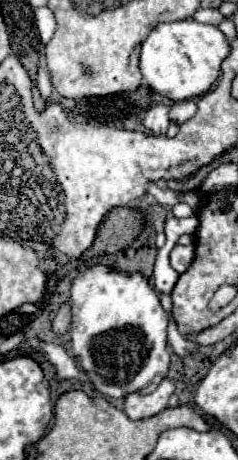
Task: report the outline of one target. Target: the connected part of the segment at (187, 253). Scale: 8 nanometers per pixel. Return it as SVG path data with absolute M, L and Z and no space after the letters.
M176 244L174 250L170 252L170 264L178 274L182 274L190 268L194 256L196 256L196 244L188 244L188 246Z

